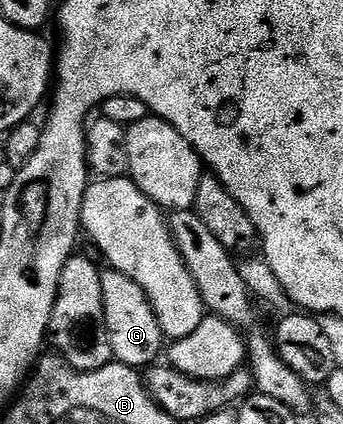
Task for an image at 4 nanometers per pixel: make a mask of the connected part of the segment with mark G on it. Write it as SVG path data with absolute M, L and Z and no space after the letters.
M112 268L101 270L101 283L103 284L103 312L114 359L138 368L148 368L154 365L160 359L157 357L160 354L162 357L163 354L163 346L161 350L163 335L159 328L159 320L143 288L139 288L135 280L123 276L123 272Z

